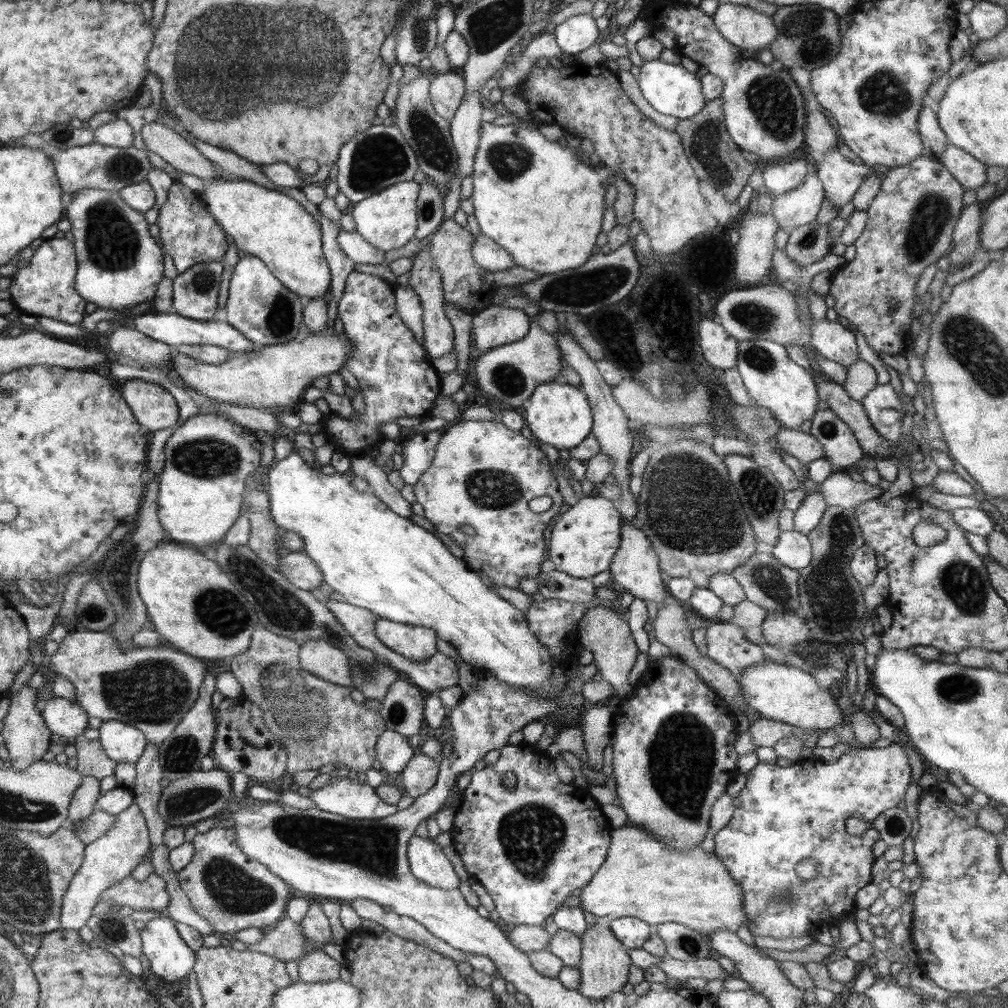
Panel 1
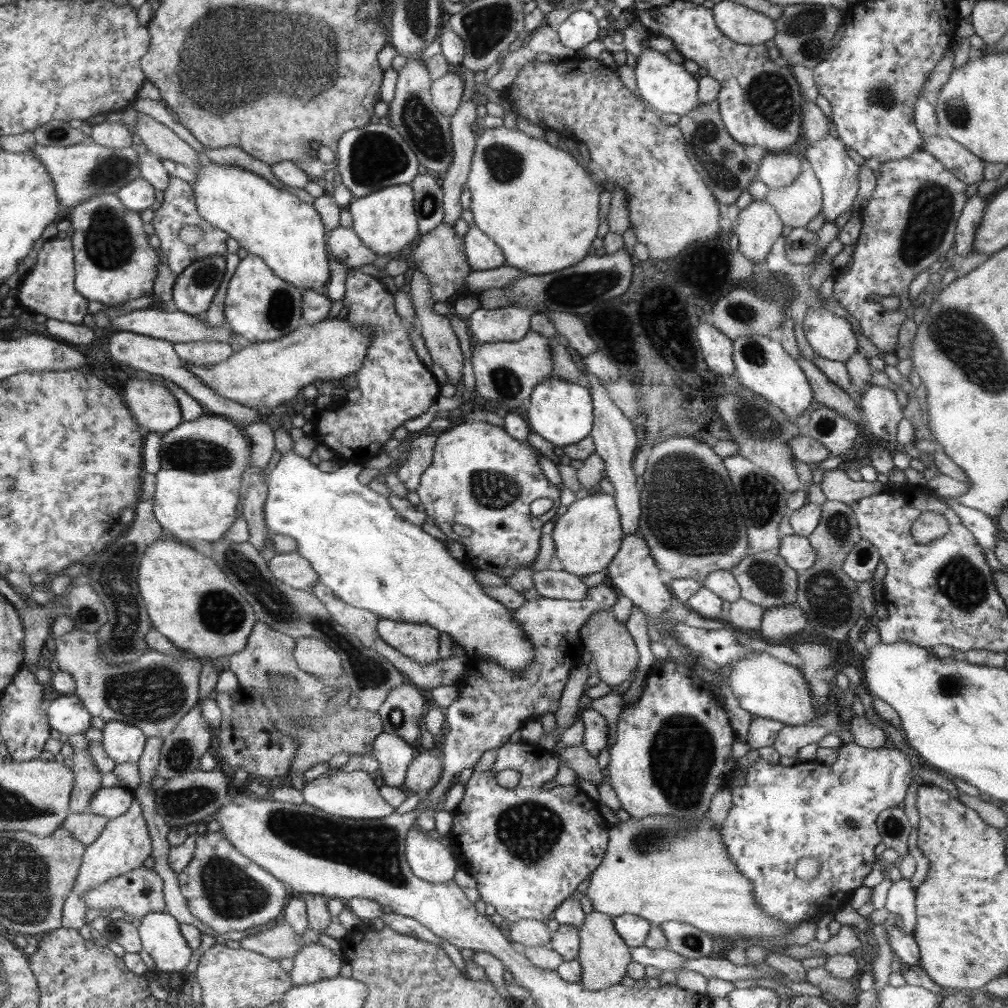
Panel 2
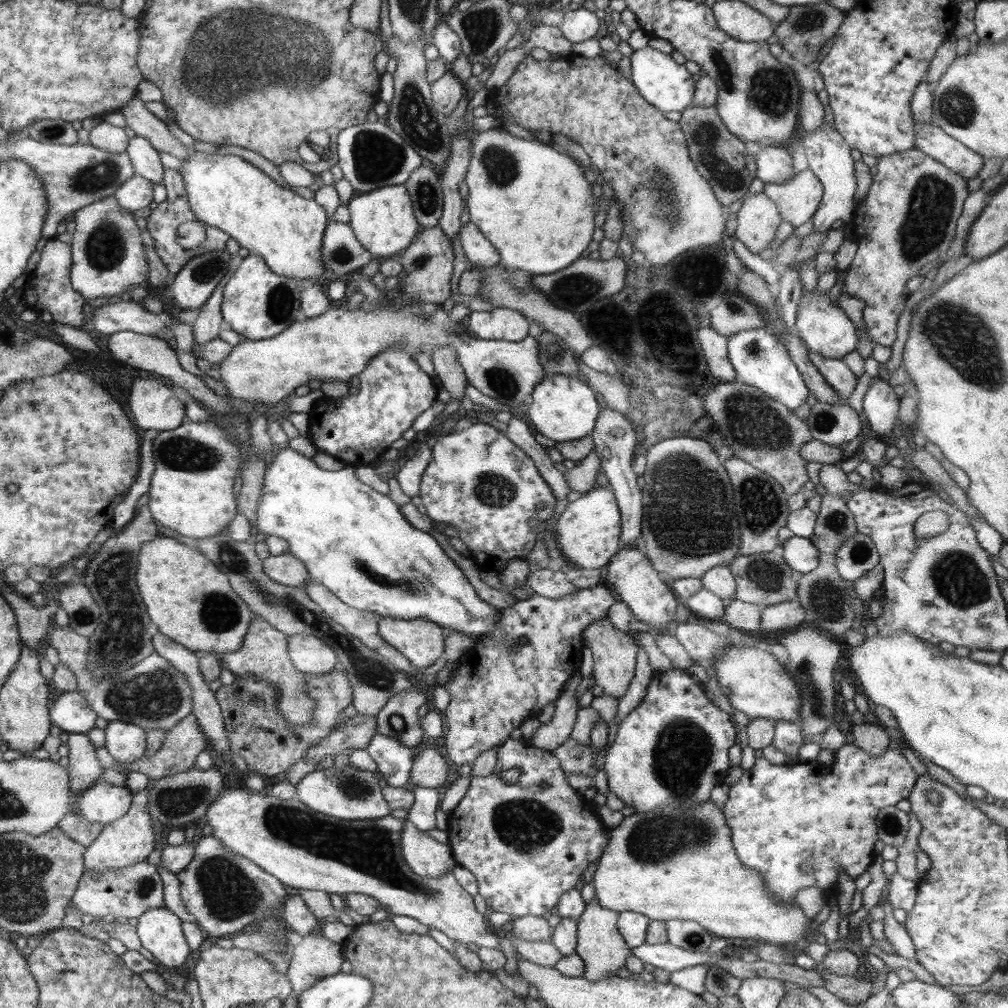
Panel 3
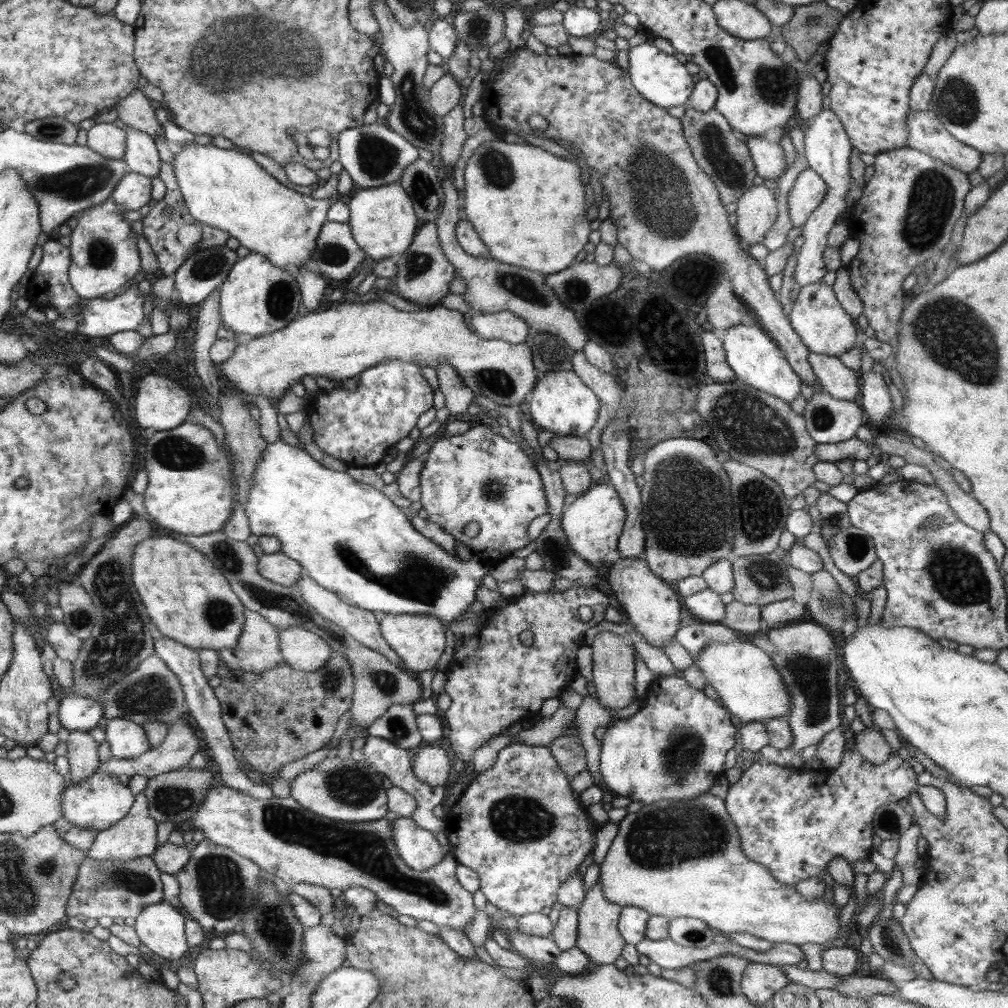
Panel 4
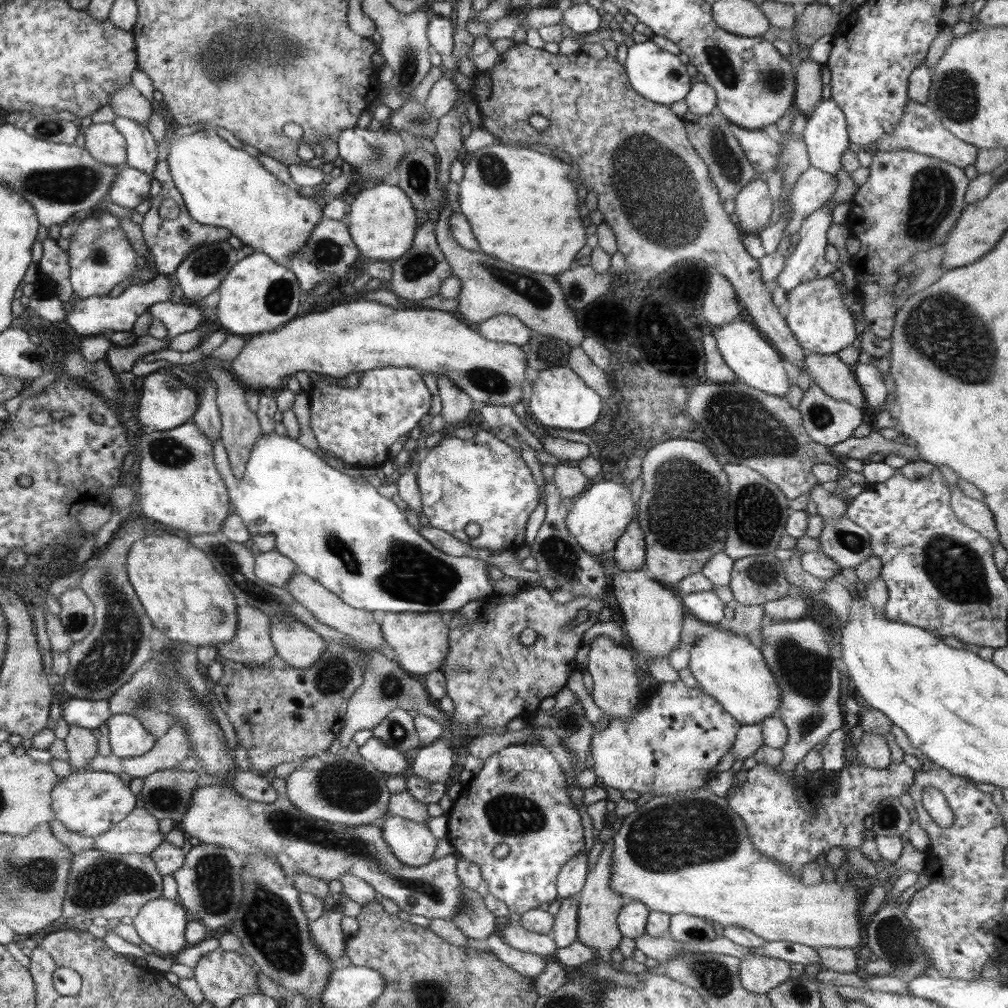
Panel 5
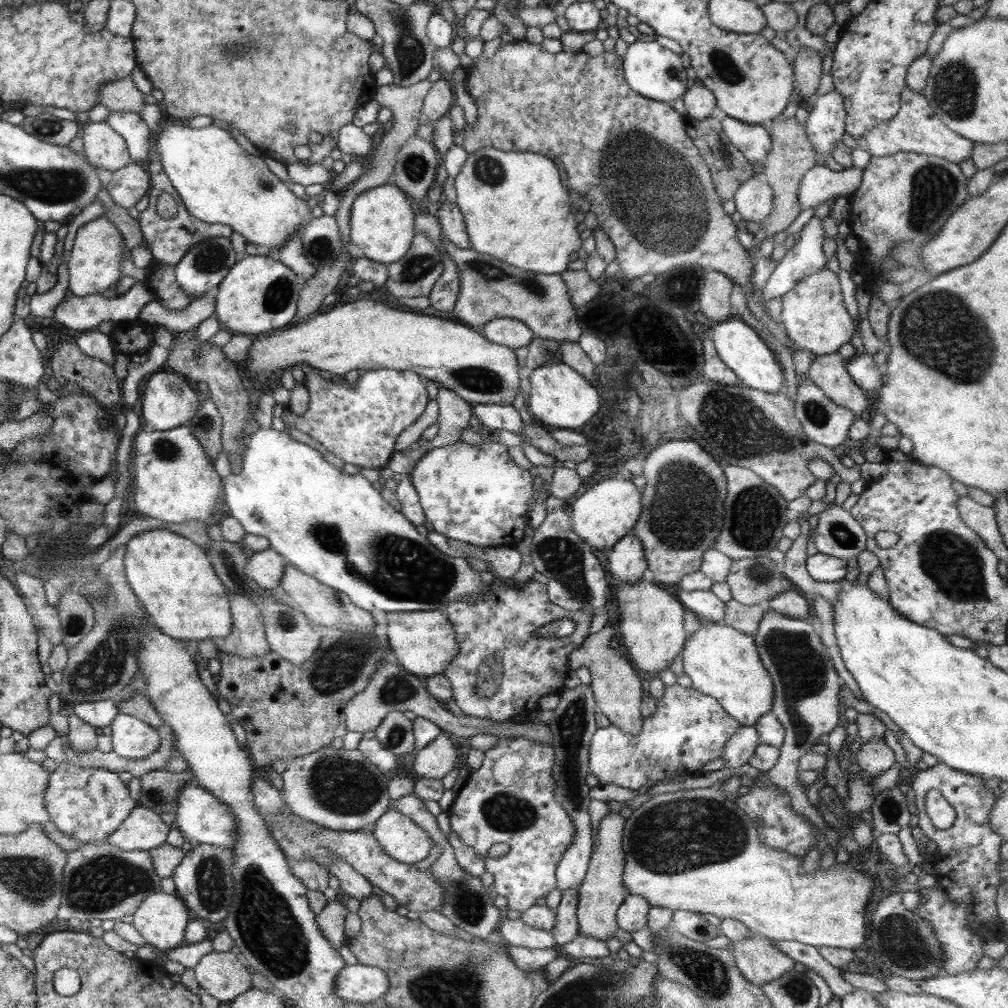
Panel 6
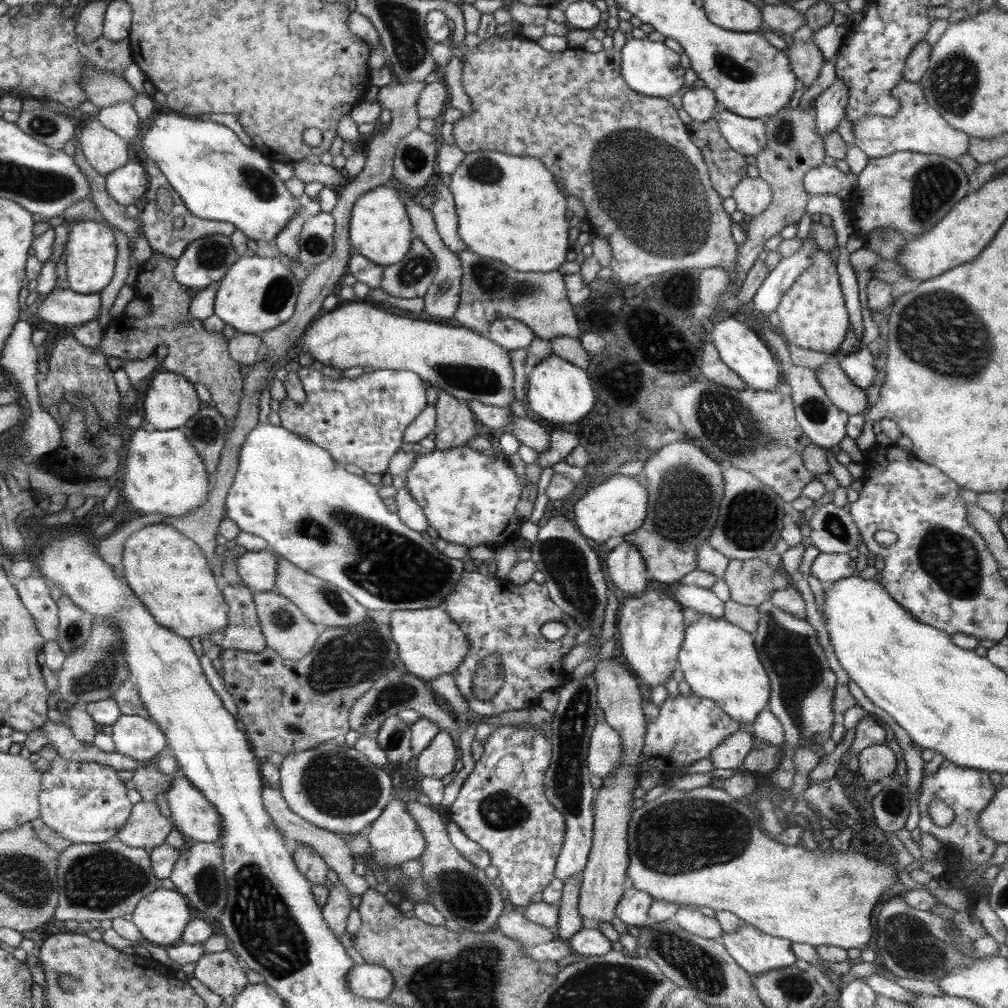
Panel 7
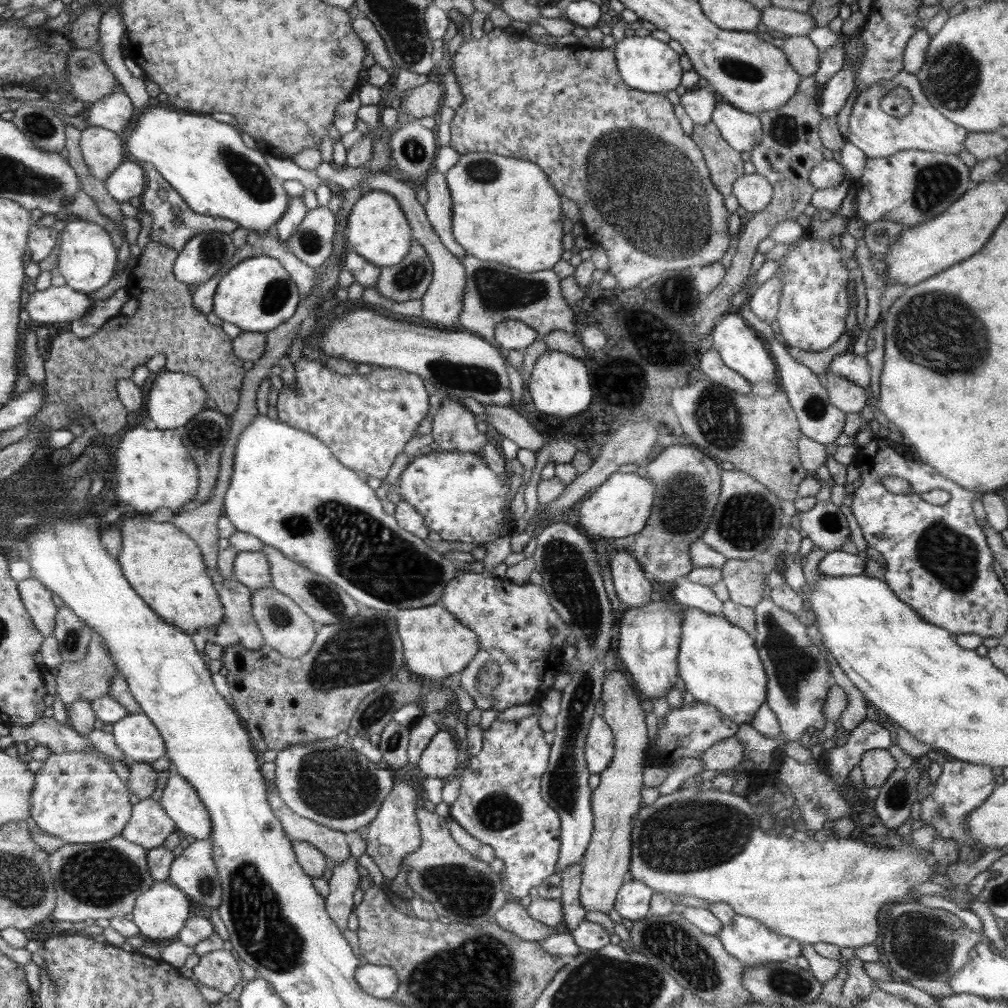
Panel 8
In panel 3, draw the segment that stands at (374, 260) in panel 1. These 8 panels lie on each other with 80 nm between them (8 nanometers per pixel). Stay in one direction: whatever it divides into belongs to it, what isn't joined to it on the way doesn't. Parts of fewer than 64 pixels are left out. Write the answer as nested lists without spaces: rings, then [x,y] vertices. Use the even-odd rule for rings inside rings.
[[[334,220],[325,228],[321,251],[325,270],[334,270],[340,279],[359,271],[374,257],[358,242],[349,224]]]

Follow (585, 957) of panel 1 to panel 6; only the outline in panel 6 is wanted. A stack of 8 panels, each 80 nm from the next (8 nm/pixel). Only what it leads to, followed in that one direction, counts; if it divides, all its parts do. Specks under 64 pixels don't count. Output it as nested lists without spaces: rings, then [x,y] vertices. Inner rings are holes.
[[[609,808],[608,815],[602,818],[597,833],[597,844],[594,844],[584,881],[579,887],[579,901],[577,904],[577,919],[579,922],[579,934],[593,936],[606,942],[611,936],[616,937],[617,910],[624,902],[628,894],[624,887],[624,849],[622,849],[622,836],[626,818],[620,812],[614,812]]]

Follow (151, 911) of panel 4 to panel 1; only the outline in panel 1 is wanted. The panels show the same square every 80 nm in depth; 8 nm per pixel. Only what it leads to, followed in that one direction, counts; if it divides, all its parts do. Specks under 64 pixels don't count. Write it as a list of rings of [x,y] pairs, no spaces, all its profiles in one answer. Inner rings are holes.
[[[166,915],[151,919],[145,925],[140,934],[143,954],[150,961],[150,970],[167,982],[188,977],[196,954],[182,940],[175,921]]]

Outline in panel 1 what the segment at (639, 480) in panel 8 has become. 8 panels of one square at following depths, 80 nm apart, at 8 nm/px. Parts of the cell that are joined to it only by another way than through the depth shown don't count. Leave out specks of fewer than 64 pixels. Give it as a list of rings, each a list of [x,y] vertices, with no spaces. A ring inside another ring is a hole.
[[[584,497],[562,513],[551,533],[547,555],[555,570],[574,578],[589,579],[608,570],[619,549],[623,518],[617,504],[604,497]]]

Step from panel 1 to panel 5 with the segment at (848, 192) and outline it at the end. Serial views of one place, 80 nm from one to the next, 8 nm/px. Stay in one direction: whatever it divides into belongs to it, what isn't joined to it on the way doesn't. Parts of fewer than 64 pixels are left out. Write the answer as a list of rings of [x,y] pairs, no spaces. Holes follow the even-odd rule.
[[[822,98],[816,105],[816,108],[806,115],[806,130],[804,130],[804,142],[808,151],[811,166],[818,170],[824,170],[832,176],[836,173],[841,165],[843,152],[848,148],[849,137],[847,134],[847,122],[845,114],[840,107],[830,98]],[[824,205],[818,210],[815,210],[812,214],[808,215],[802,226],[800,227],[800,241],[794,247],[793,252],[786,256],[784,270],[780,273],[780,276],[772,283],[772,286],[776,286],[778,283],[782,290],[790,291],[796,288],[799,284],[808,283],[815,280],[815,278],[822,278],[825,275],[831,274],[837,266],[824,259],[824,250],[827,245],[827,232],[832,222],[832,210],[833,208]]]

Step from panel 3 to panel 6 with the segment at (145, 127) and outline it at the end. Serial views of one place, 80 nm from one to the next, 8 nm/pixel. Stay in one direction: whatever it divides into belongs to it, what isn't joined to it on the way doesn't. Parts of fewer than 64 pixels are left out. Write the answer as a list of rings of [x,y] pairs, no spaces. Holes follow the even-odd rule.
[[[130,75],[120,80],[105,82],[97,93],[101,104],[110,111],[133,112],[140,115],[145,105],[144,94],[136,87]]]

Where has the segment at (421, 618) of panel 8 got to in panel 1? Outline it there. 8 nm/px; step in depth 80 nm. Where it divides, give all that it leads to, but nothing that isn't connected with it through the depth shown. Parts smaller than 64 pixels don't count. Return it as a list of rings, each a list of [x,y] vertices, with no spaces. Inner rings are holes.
[[[379,618],[375,633],[382,644],[410,660],[427,661],[437,651],[437,634],[424,626],[404,625]]]

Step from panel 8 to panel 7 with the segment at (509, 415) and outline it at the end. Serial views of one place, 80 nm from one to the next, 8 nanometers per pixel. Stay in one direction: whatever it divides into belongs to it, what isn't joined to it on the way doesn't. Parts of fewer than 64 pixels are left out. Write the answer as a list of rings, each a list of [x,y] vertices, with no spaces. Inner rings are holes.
[[[512,414],[512,421],[504,427],[503,432],[514,434],[521,445],[530,446],[539,453],[549,449],[551,434],[538,423]]]

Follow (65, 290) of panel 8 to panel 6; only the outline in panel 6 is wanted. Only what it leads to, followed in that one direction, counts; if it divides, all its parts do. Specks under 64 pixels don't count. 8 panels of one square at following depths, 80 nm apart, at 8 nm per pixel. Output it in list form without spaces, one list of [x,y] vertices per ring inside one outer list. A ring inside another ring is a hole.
[[[137,281],[123,295],[111,298],[104,297],[102,294],[68,295],[56,307],[53,319],[64,324],[66,328],[79,331],[94,330],[102,322],[114,322],[114,326],[124,325],[124,323],[136,323],[140,320],[139,314],[145,303],[156,298],[157,296],[152,289],[149,289],[145,281]]]

